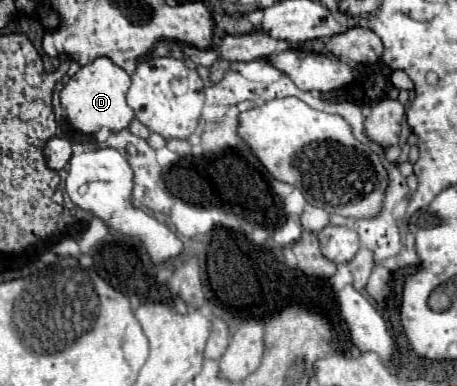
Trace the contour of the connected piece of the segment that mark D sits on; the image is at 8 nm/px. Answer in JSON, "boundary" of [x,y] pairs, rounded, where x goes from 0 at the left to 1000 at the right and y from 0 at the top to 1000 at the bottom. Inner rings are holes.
{"boundary":[[[217,148],[204,163],[177,174],[133,236],[133,272],[147,288],[151,319],[182,345],[208,345],[221,329],[239,329],[243,339],[265,339],[282,329],[282,319],[295,308],[291,282],[274,267],[282,220],[282,194],[230,148]]]}

